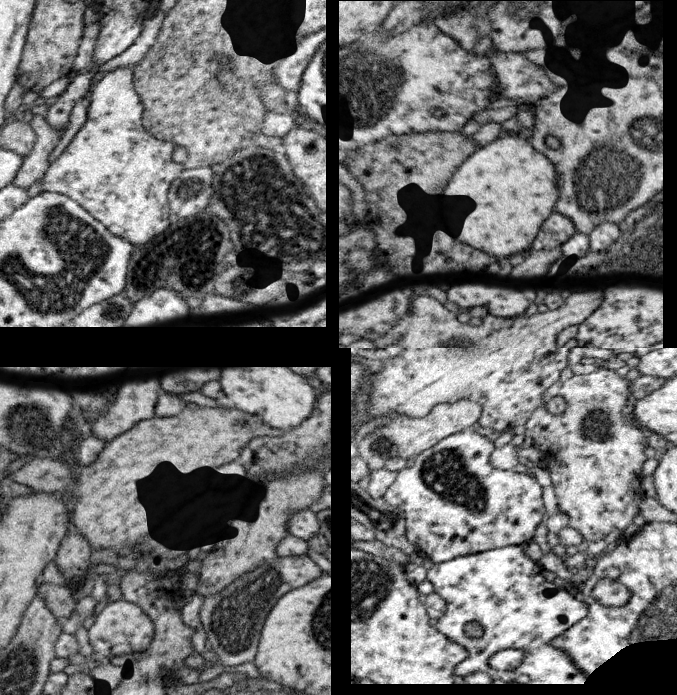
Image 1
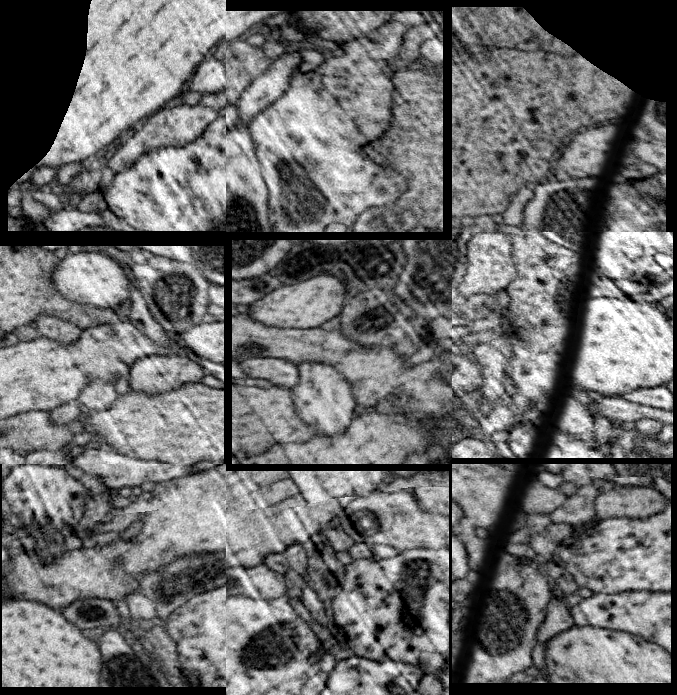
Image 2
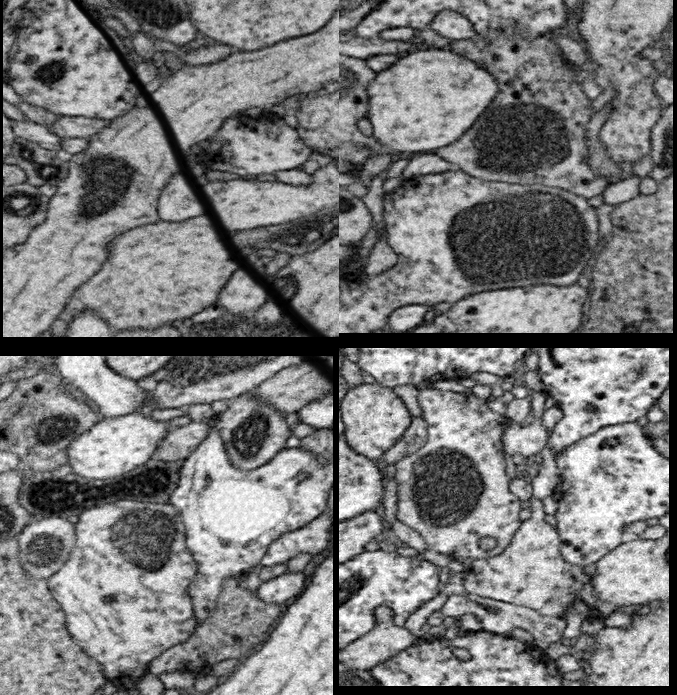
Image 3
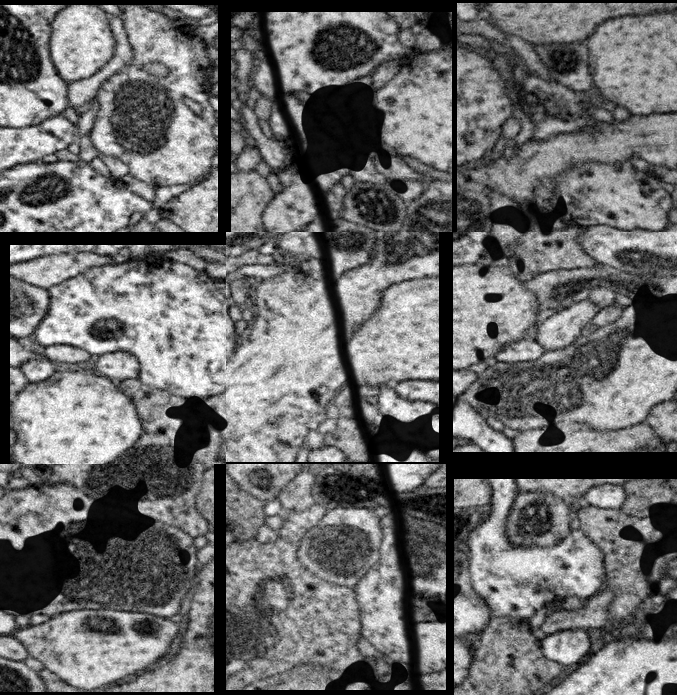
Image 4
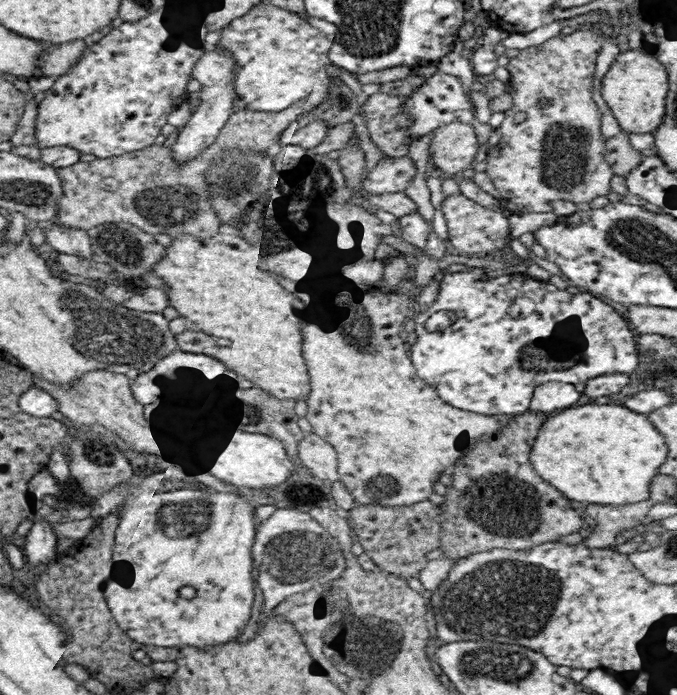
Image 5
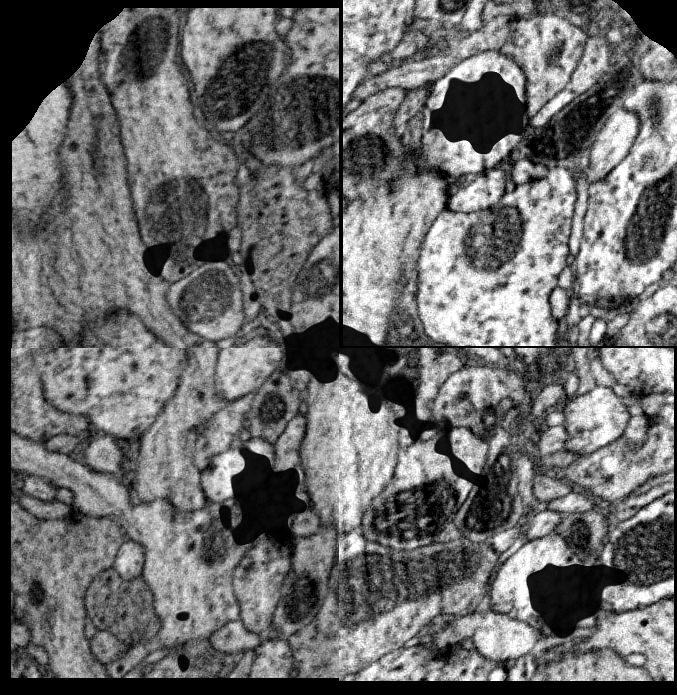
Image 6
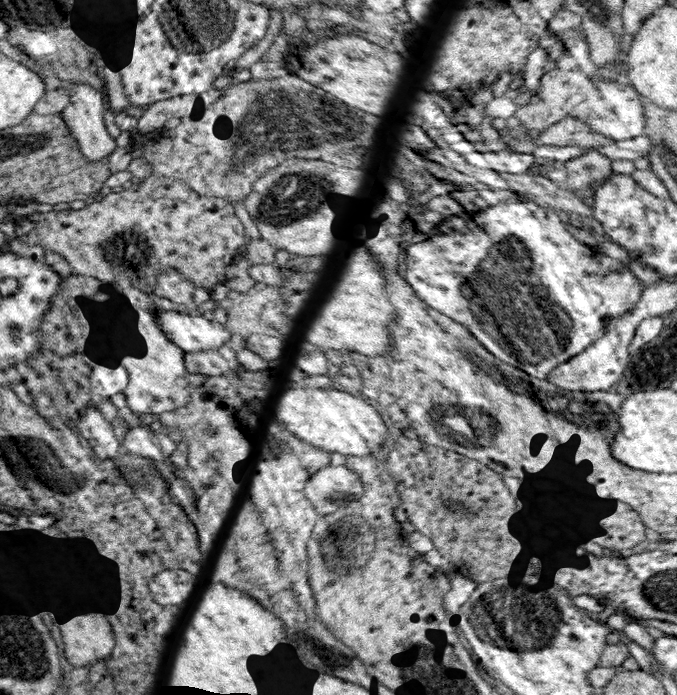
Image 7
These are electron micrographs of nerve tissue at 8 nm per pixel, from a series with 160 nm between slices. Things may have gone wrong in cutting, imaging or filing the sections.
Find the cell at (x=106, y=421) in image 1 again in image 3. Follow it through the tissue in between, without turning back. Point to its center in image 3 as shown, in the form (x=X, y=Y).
(x=248, y=287)

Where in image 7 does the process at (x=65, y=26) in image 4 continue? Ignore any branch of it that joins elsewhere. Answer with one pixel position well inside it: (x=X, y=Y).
(x=672, y=57)

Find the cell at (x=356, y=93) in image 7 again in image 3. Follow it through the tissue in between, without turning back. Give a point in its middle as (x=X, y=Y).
(x=77, y=57)

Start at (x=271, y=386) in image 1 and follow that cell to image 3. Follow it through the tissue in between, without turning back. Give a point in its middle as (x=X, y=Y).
(x=80, y=360)

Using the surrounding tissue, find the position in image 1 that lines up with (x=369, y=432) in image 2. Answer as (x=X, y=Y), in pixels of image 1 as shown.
(x=325, y=381)

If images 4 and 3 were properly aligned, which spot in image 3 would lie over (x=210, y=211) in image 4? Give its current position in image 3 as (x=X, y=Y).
(x=515, y=571)

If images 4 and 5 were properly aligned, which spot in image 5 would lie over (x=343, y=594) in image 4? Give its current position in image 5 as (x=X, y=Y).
(x=276, y=597)

